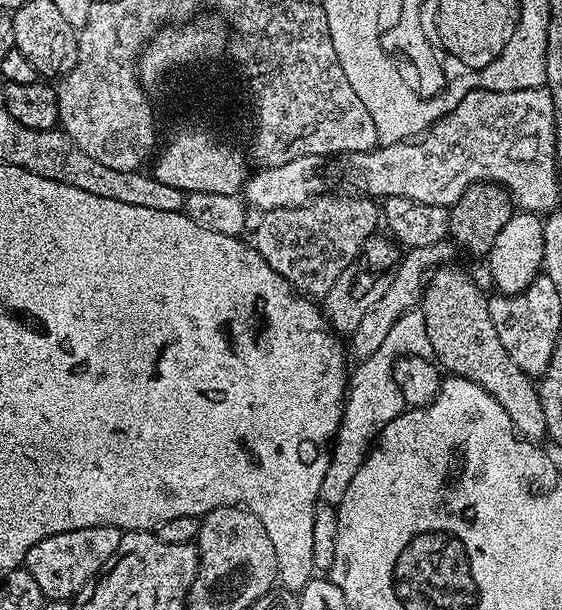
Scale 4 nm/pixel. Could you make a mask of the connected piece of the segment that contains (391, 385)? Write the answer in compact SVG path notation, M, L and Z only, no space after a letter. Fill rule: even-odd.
M383 351L375 352L370 358L359 361L351 369L344 413L336 431L336 439L333 440L330 449L326 478L322 478L320 483L320 500L325 504L338 506L342 502L342 494L346 494L346 486L350 486L354 474L358 474L380 431L406 410L396 376L392 373L393 357L384 355Z

